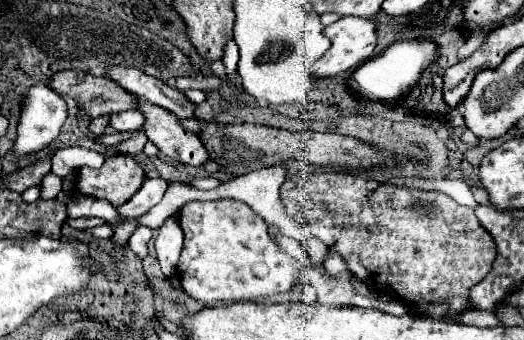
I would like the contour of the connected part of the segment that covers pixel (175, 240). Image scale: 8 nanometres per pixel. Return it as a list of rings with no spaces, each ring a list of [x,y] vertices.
[[[172,216],[162,224],[160,234],[156,238],[156,254],[158,254],[160,266],[166,278],[172,278],[176,274],[176,264],[182,252],[182,242],[184,242],[182,228],[176,216]]]

